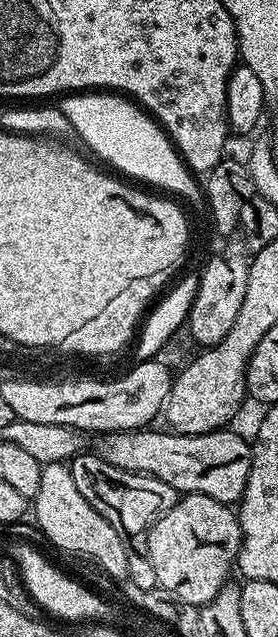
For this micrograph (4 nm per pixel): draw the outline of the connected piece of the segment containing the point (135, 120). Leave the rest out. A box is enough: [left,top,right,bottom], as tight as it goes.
[56,89,204,208]

